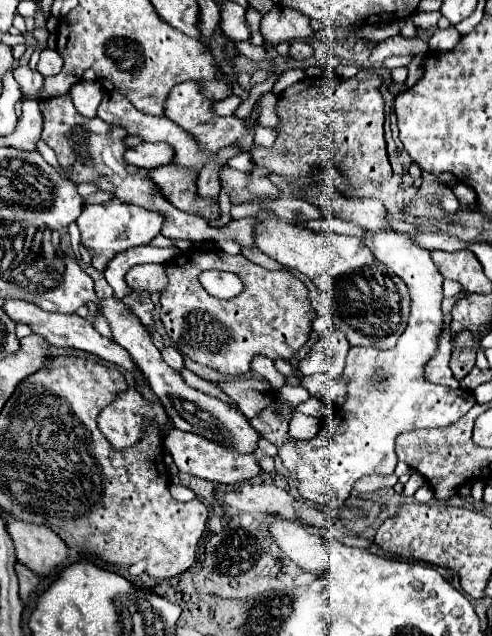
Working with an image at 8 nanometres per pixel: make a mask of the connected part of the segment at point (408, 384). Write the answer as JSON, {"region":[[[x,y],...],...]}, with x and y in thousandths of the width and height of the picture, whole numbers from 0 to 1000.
{"region":[[[652,289],[652,292],[624,292],[624,296],[620,296],[620,314],[624,314],[624,318],[632,318],[632,321],[640,321],[640,324],[648,324],[648,327],[652,327],[652,330],[657,330],[657,333],[661,333],[661,336],[665,336],[665,340],[673,340],[673,343],[697,343],[697,346],[709,346],[709,349],[722,349],[722,352],[730,352],[730,355],[738,355],[738,358],[742,358],[742,362],[750,362],[750,365],[762,365],[762,368],[766,368],[766,371],[758,371],[758,377],[754,377],[754,374],[746,374],[746,381],[742,381],[742,384],[746,384],[746,387],[750,387],[750,390],[754,390],[754,396],[758,396],[758,399],[762,399],[762,403],[766,403],[766,406],[770,406],[770,409],[774,409],[774,412],[778,412],[778,415],[783,415],[783,418],[787,418],[787,421],[791,421],[791,425],[795,425],[795,428],[799,428],[799,431],[807,431],[807,434],[811,434],[811,437],[819,437],[819,440],[823,440],[823,447],[827,447],[827,450],[831,450],[831,459],[835,459],[835,497],[831,497],[831,509],[827,509],[827,516],[823,516],[823,522],[819,522],[819,525],[815,525],[815,531],[811,531],[811,538],[807,538],[807,544],[803,544],[803,547],[799,547],[799,550],[778,550],[778,553],[774,553],[774,550],[766,550],[766,547],[754,547],[754,544],[726,544],[726,547],[713,547],[713,550],[709,550],[709,557],[705,557],[705,572],[701,572],[701,585],[697,585],[697,591],[701,591],[701,594],[709,594],[709,607],[705,607],[705,616],[709,616],[709,623],[705,623],[705,632],[701,632],[701,635],[697,635],[697,637],[695,637],[695,638],[693,638],[693,640],[691,640],[691,642],[689,642],[689,645],[685,645],[685,648],[683,648],[683,646],[681,646],[681,649],[679,649],[679,653],[681,653],[681,654],[675,654],[675,656],[673,656],[673,657],[671,657],[671,656],[669,656],[669,657],[665,657],[665,659],[659,659],[659,660],[657,660],[657,662],[654,662],[654,668],[657,668],[657,664],[659,664],[659,662],[661,662],[661,660],[669,660],[669,664],[665,664],[665,665],[663,665],[663,667],[661,667],[661,670],[652,670],[652,673],[650,673],[650,676],[652,676],[652,678],[648,678],[648,679],[646,679],[646,682],[644,682],[644,686],[640,686],[640,689],[636,689],[636,692],[620,692],[620,695],[612,695],[612,701],[616,701],[616,714],[624,714],[624,711],[648,711],[648,714],[652,714],[652,717],[644,717],[644,723],[636,723],[636,730],[640,730],[640,748],[636,748],[636,752],[632,752],[632,755],[624,755],[624,758],[612,758],[612,761],[608,761],[608,774],[612,774],[612,780],[616,780],[616,783],[620,783],[620,786],[632,786],[632,789],[644,789],[644,792],[657,792],[657,796],[665,796],[665,789],[661,789],[661,774],[669,774],[669,777],[673,777],[673,780],[677,780],[677,783],[681,783],[681,802],[689,802],[689,805],[697,805],[697,802],[705,802],[705,805],[722,805],[722,814],[746,814],[746,805],[742,805],[742,802],[738,802],[738,799],[730,799],[730,796],[709,796],[709,783],[713,783],[713,774],[717,774],[717,764],[722,764],[722,761],[726,761],[726,755],[734,755],[734,752],[738,752],[738,748],[754,748],[754,745],[770,745],[770,748],[795,748],[795,745],[799,745],[799,739],[803,739],[803,730],[807,730],[807,726],[803,726],[803,708],[799,708],[799,698],[803,698],[803,689],[807,689],[807,686],[811,686],[811,682],[815,682],[815,679],[831,679],[831,676],[843,676],[843,673],[892,673],[892,670],[909,670],[909,667],[921,667],[921,664],[925,664],[925,660],[933,660],[933,657],[937,657],[937,654],[945,654],[945,651],[949,651],[949,648],[953,648],[953,645],[957,645],[957,642],[961,642],[961,638],[965,638],[965,626],[961,626],[961,619],[957,619],[957,616],[953,616],[953,613],[921,613],[921,610],[913,610],[913,607],[900,607],[900,605],[892,605],[892,604],[880,604],[880,602],[876,602],[876,601],[868,601],[868,597],[864,597],[864,594],[860,594],[860,575],[864,575],[864,569],[868,569],[868,566],[872,566],[872,563],[876,563],[876,560],[880,560],[880,557],[884,557],[884,535],[888,535],[888,525],[892,525],[892,516],[896,516],[896,509],[900,509],[900,500],[896,500],[896,472],[900,472],[900,456],[896,456],[896,443],[900,443],[900,434],[896,434],[896,431],[892,431],[892,425],[888,425],[888,421],[884,421],[884,415],[880,415],[880,409],[876,409],[876,403],[872,403],[872,396],[868,396],[868,393],[860,393],[860,390],[852,390],[852,387],[848,387],[848,384],[843,384],[843,381],[839,381],[839,377],[835,377],[835,374],[831,374],[831,371],[827,371],[827,368],[807,368],[807,365],[799,365],[799,362],[795,362],[795,358],[791,358],[791,352],[787,352],[787,340],[783,340],[783,327],[778,327],[778,321],[774,321],[774,318],[766,318],[766,314],[705,314],[705,311],[693,311],[693,308],[689,308],[689,305],[685,305],[685,299],[681,299],[681,296],[677,296],[677,292],[673,292],[673,289]]]}

